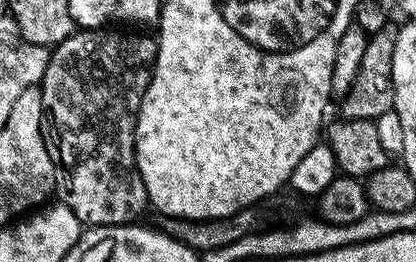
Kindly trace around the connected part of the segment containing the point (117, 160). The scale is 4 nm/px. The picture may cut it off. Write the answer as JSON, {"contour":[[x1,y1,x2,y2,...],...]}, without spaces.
{"contour":[[81,28,67,40,63,40,57,46,52,47,47,72,41,77,39,89,41,92,41,103,43,112,41,113,41,135,45,141,47,152,51,156,51,164,55,164,55,198,58,203,71,212,86,227,90,226,124,226,138,221,137,218,149,206,147,188,137,171,137,157,133,141,135,140,135,128,137,127,137,113,141,107,143,96,149,87,149,81,153,75,153,66,157,63,157,38,148,38,145,34,124,34,121,28]]}

